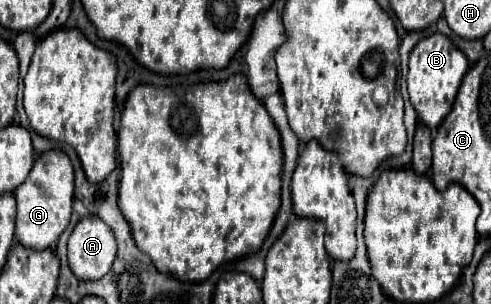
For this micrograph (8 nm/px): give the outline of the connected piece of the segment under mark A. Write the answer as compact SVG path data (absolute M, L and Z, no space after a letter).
M95 214L77 222L69 236L69 268L81 280L103 278L117 254L115 234Z

